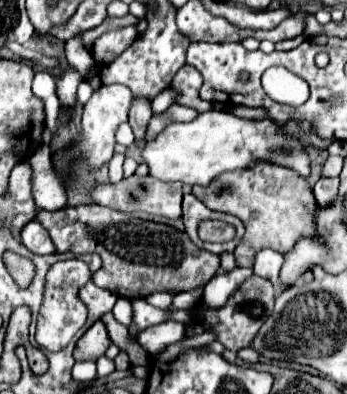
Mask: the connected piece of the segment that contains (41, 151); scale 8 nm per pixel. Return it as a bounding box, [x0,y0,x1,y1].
[30,146,66,210]

